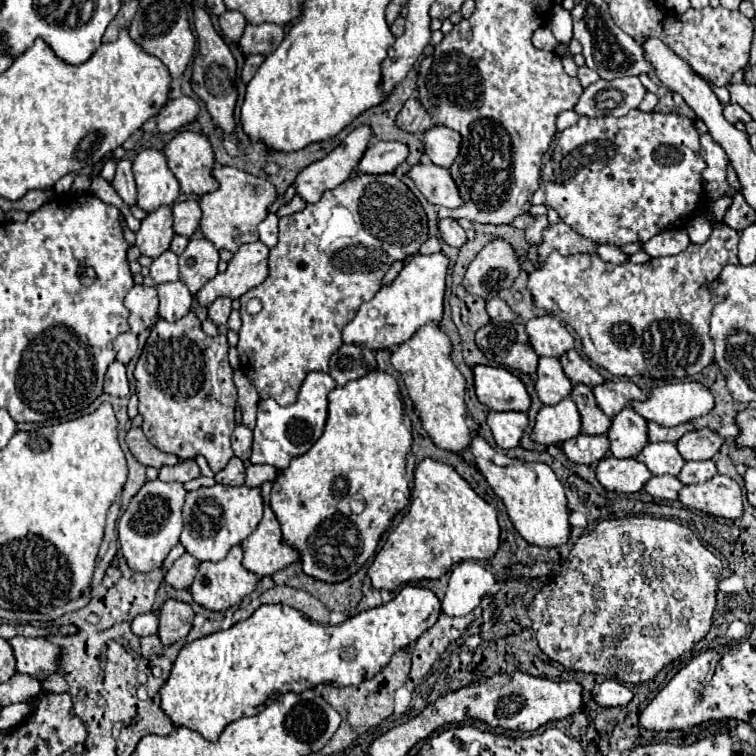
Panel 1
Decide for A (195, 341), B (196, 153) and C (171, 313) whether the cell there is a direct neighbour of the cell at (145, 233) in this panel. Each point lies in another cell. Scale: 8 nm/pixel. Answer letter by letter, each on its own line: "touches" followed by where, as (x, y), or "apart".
A: apart
B: apart
C: apart

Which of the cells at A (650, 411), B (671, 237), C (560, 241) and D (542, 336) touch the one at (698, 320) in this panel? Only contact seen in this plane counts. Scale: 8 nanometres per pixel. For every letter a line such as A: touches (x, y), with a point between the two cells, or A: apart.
A: touches (683, 379)
B: touches (674, 254)
C: touches (557, 251)
D: touches (557, 318)

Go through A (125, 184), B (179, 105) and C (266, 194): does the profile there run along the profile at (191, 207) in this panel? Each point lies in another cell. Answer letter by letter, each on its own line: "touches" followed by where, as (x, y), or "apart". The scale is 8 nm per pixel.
A: apart
B: apart
C: touches (201, 213)

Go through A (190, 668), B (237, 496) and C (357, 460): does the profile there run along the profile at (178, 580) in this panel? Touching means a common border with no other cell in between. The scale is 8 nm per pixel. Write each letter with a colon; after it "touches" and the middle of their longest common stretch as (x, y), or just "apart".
A: apart
B: touches (193, 556)
C: apart

